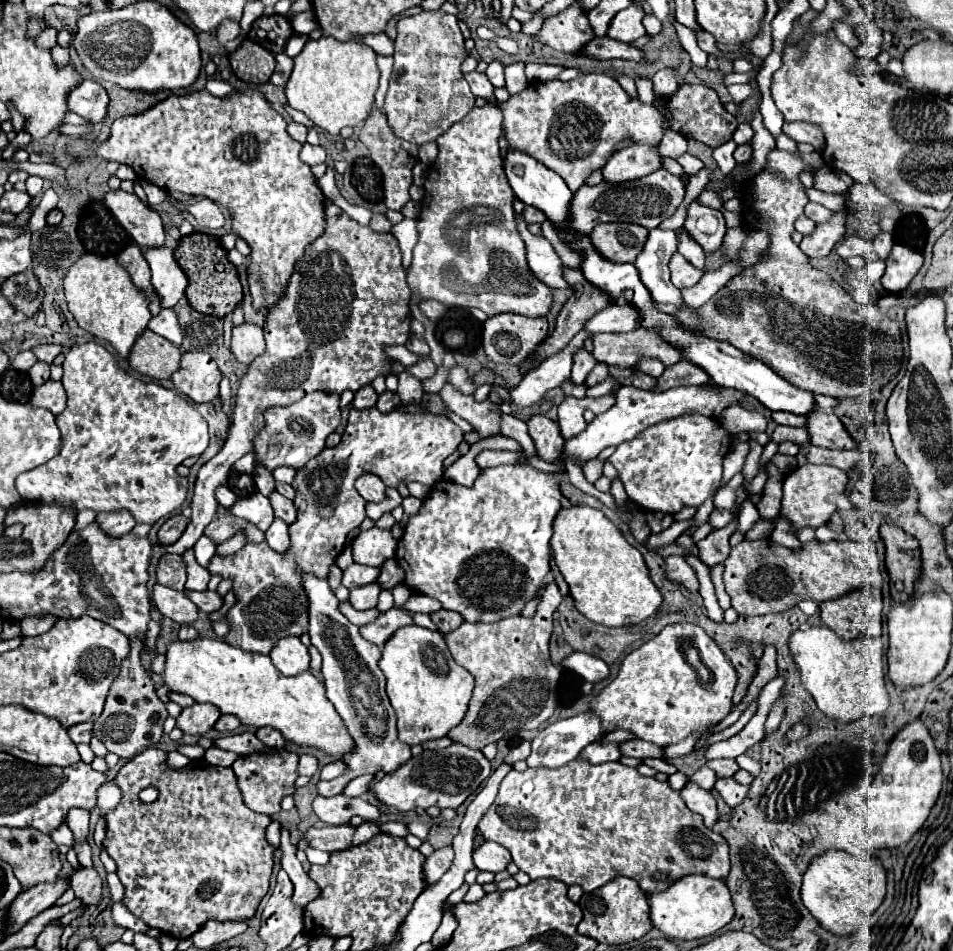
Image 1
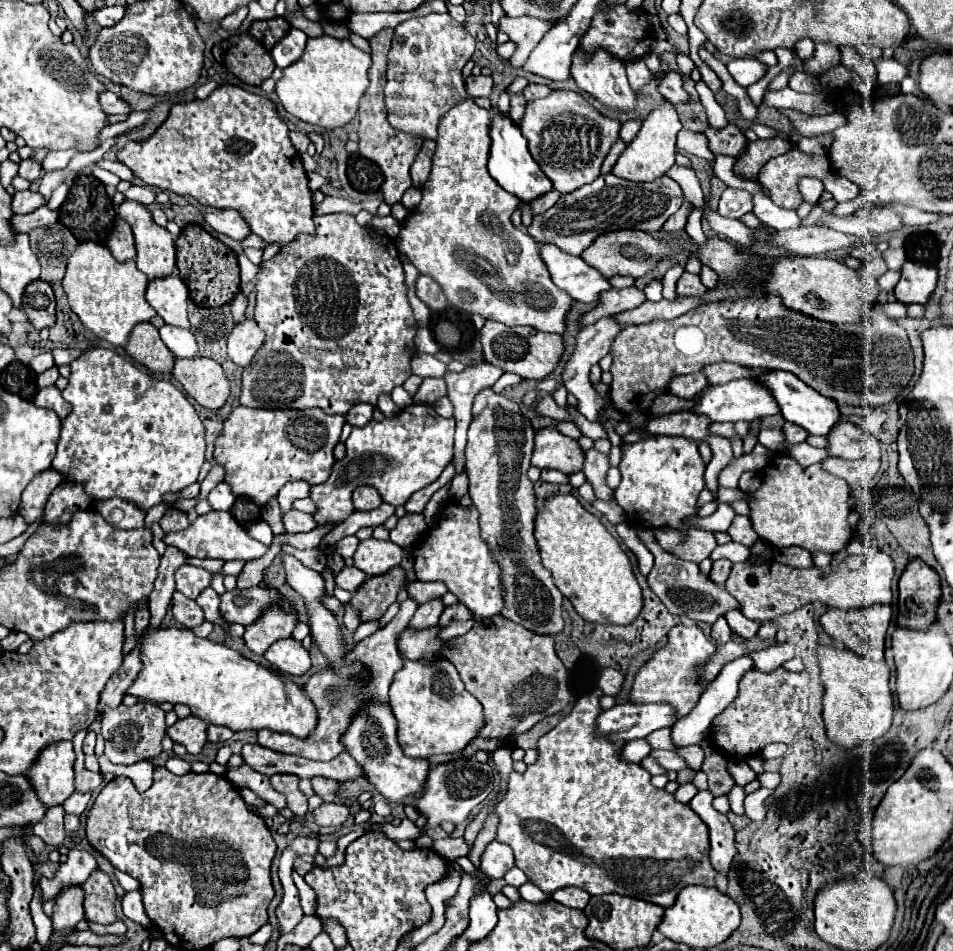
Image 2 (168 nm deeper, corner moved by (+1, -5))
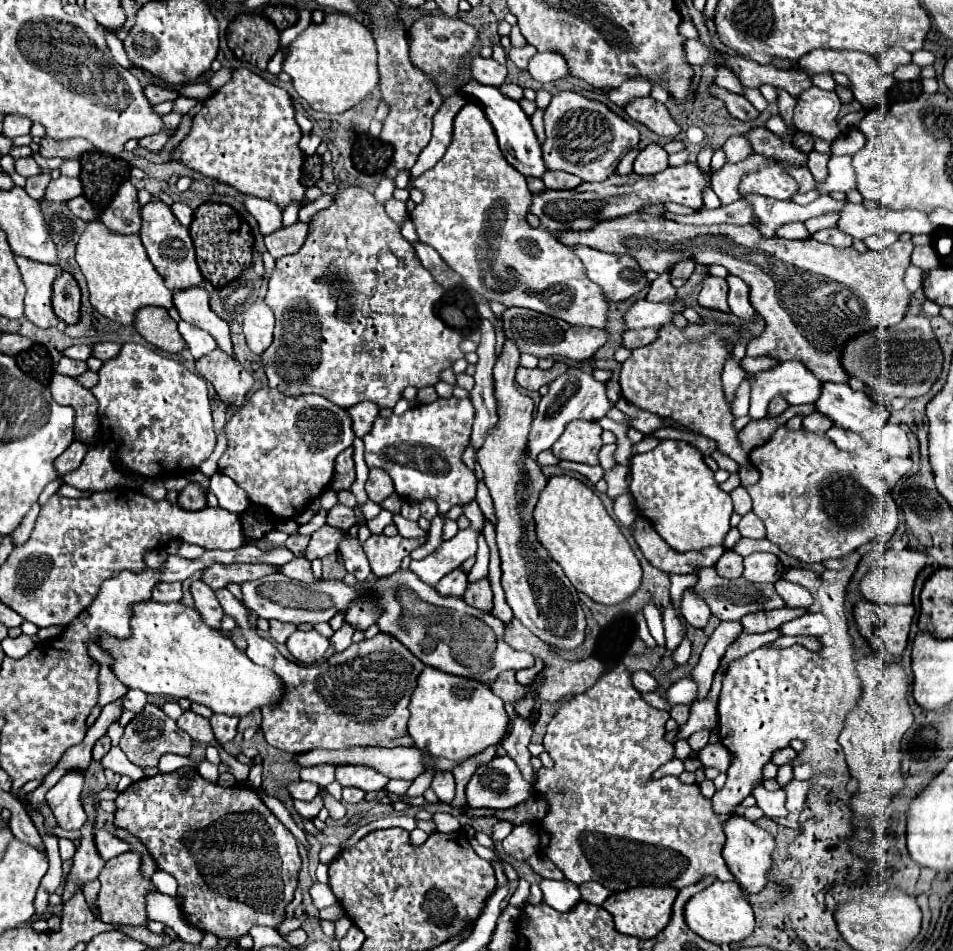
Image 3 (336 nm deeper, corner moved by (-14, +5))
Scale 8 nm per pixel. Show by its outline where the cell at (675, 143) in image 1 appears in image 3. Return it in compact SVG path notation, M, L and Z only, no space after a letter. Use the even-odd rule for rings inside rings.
M742 135L738 137L730 137L726 143L724 143L724 153L726 153L726 161L728 163L738 163L738 161L744 161L748 155L752 155L752 145L748 145L750 141Z

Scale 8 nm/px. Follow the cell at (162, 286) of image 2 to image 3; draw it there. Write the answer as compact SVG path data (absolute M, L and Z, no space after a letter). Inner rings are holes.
M204 287L186 289L184 293L174 295L174 307L178 309L180 317L204 331L208 331L218 347L226 351L230 357L234 357L232 339L230 339L230 327L224 319L220 319L208 305L208 293Z

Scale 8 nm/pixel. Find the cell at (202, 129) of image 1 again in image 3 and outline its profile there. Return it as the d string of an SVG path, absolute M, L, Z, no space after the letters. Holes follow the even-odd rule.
M246 67L234 69L232 79L204 101L202 111L194 117L190 135L174 151L174 159L198 171L204 177L232 185L246 195L274 201L276 205L280 205L280 209L284 209L290 201L302 203L306 191L306 187L300 183L304 155L298 149L298 141L302 131L294 121L294 113L296 111L292 107L290 95L282 87L268 83L266 79L262 79L260 75L256 75Z

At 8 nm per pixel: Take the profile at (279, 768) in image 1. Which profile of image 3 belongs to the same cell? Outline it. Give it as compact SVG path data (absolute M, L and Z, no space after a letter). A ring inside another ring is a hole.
M322 791L322 795L324 795L324 807L330 811L330 817L332 817L332 819L342 819L342 817L346 815L344 805L342 805L340 801L332 799L332 795L330 795L328 791Z

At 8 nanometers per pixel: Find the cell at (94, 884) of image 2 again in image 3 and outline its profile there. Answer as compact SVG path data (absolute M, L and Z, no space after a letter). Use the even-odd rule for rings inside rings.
M128 851L122 853L110 861L106 861L104 869L100 871L100 895L98 895L98 907L100 907L100 919L110 925L132 925L132 927L146 927L148 915L146 915L146 893L156 891L154 883L142 875L142 857L140 853Z

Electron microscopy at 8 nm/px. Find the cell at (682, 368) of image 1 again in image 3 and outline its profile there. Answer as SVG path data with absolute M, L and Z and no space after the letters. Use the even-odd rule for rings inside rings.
M630 213L630 215L624 215L624 217L616 217L616 219L608 219L608 221L600 221L598 225L594 225L592 229L586 229L586 231L566 231L566 233L560 233L558 235L558 241L566 247L576 247L576 245L584 245L584 247L590 247L590 249L598 249L598 251L604 251L604 253L614 253L614 255L632 255L640 261L640 265L646 269L646 271L656 271L656 273L664 273L670 265L676 265L678 261L686 259L686 257L694 257L698 263L718 263L718 265L724 265L732 275L740 277L744 283L748 283L750 287L750 301L754 305L754 309L764 317L766 321L766 329L762 335L754 338L747 346L747 357L760 357L760 355L768 355L768 357L774 357L778 361L788 361L788 359L796 359L800 361L802 365L806 365L812 373L816 373L816 377L820 377L822 381L830 381L830 383L840 383L840 381L850 381L850 375L844 371L842 363L840 363L840 357L842 357L842 351L844 351L844 345L852 339L852 337L858 337L860 333L864 331L872 331L872 329L886 329L886 327L892 327L892 325L898 325L904 315L906 315L906 309L908 309L908 303L910 303L910 291L906 289L904 285L904 273L906 269L910 267L910 255L912 255L912 249L914 249L914 243L912 241L896 241L892 247L884 249L884 251L856 251L856 249L840 249L840 247L834 247L834 245L824 245L824 243L818 243L816 239L808 237L808 239L802 239L802 241L788 241L788 239L780 239L780 237L774 237L774 239L762 239L760 233L756 233L756 227L752 225L704 225L704 227L696 227L696 225L680 225L680 223L674 223L674 221L668 221L668 219L662 219L662 217L648 217L644 213Z

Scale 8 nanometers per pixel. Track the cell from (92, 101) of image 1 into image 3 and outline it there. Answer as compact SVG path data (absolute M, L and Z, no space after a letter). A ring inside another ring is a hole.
M148 85L146 89L144 89L144 95L148 97L148 101L152 103L152 105L156 105L156 103L164 103L164 101L174 101L174 99L178 99L178 91L176 89L172 89L172 87L158 87L158 85Z

